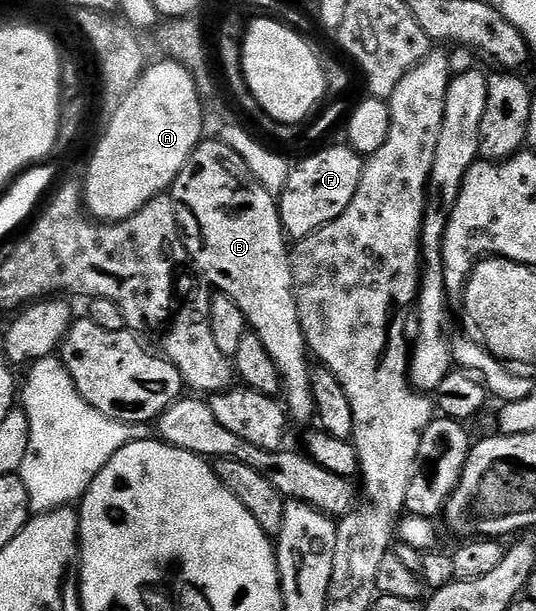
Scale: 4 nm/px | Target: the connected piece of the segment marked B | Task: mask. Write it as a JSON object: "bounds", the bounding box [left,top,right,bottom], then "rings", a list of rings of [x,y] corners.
{"bounds":[170,138,316,424],"rings":[[[219,138],[201,139],[193,150],[186,166],[170,189],[172,201],[176,203],[176,217],[180,235],[184,237],[184,248],[188,252],[195,271],[200,274],[217,293],[234,298],[238,310],[248,319],[248,327],[266,346],[266,354],[276,363],[280,375],[282,403],[291,419],[300,424],[310,421],[316,415],[314,396],[310,386],[310,361],[306,351],[302,326],[292,293],[292,262],[290,244],[280,221],[278,200],[263,188],[251,175],[242,158],[235,150]]]}

